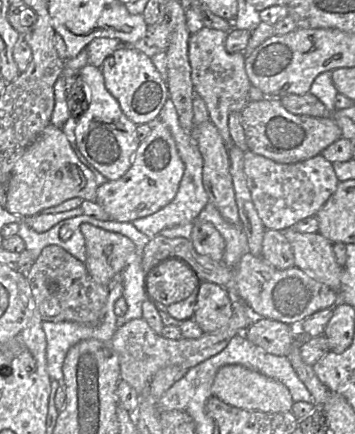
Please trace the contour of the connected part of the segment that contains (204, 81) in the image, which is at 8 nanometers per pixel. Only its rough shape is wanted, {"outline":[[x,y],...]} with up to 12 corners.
{"outline":[[228,32],[191,34],[194,91],[226,147],[228,119],[249,102],[245,53],[229,53]]}

